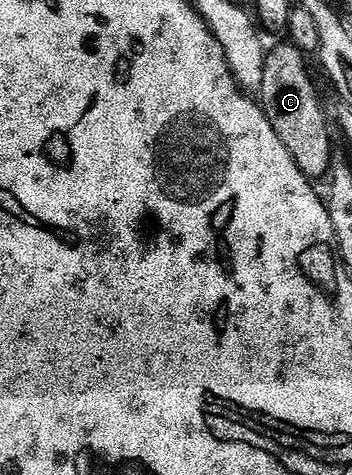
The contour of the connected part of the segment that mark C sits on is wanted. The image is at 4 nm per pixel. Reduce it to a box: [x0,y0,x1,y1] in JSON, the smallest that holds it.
[258,40,332,180]

